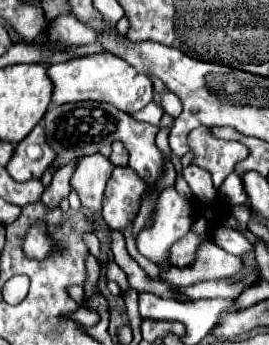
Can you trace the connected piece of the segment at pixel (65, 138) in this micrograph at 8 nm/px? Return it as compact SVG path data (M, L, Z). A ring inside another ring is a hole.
M75 102L75 104L61 104L49 108L43 116L43 126L47 126L47 142L55 150L55 162L51 168L61 168L67 162L79 158L81 154L95 154L97 146L123 142L131 156L131 168L151 186L159 176L161 168L161 152L155 146L155 134L159 132L157 126L145 124L135 120L133 116L119 112L115 106L105 102Z

